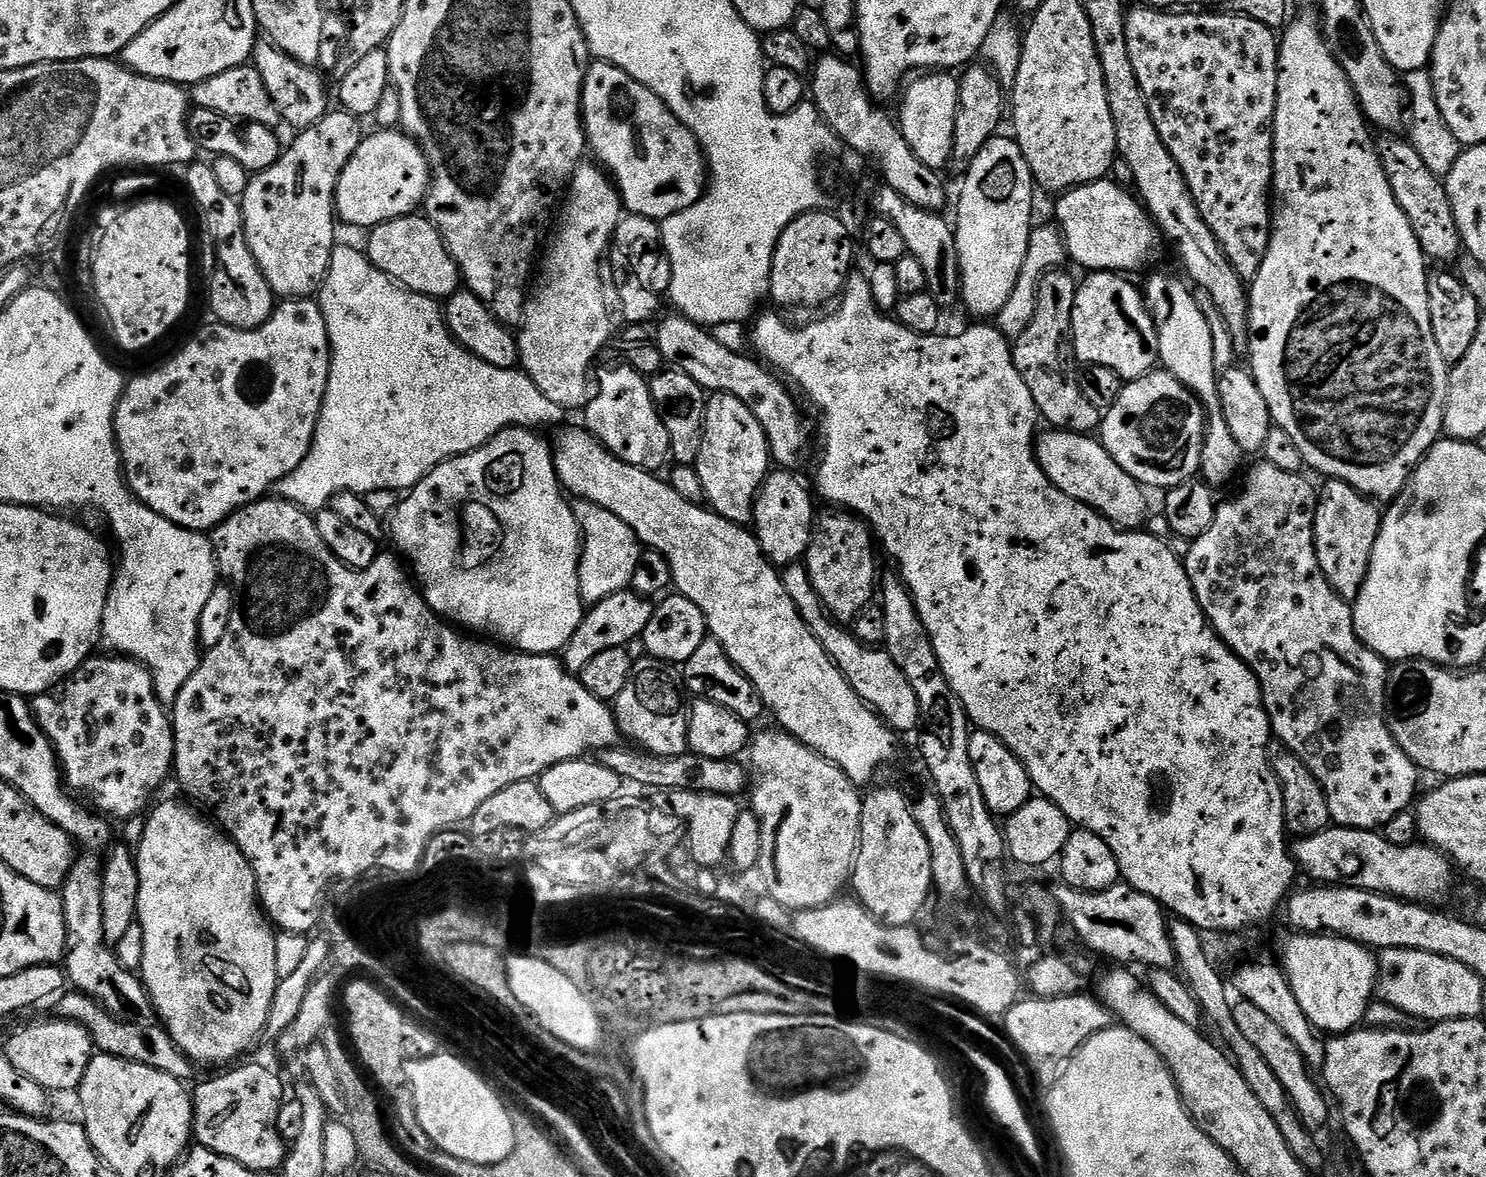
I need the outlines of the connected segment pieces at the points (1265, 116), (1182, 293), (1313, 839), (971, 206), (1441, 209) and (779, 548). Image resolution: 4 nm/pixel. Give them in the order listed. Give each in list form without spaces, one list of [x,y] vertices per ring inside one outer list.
[[[1141,6],[1129,11],[1126,15],[1126,47],[1130,49],[1130,63],[1134,66],[1134,74],[1138,74],[1138,86],[1142,86],[1142,94],[1146,98],[1146,106],[1150,106],[1150,118],[1154,118],[1154,126],[1158,126],[1158,134],[1162,138],[1162,142],[1166,146],[1166,150],[1170,150],[1170,154],[1174,158],[1174,162],[1181,167],[1182,174],[1185,176],[1186,186],[1189,187],[1190,194],[1193,195],[1194,202],[1197,203],[1198,213],[1205,219],[1206,225],[1213,231],[1214,238],[1220,244],[1222,250],[1226,254],[1230,265],[1240,275],[1245,282],[1251,282],[1258,278],[1258,270],[1262,270],[1262,262],[1266,258],[1266,250],[1270,246],[1270,238],[1272,237],[1272,217],[1274,215],[1273,205],[1270,203],[1270,197],[1273,195],[1272,187],[1272,167],[1274,166],[1274,150],[1272,149],[1272,123],[1276,121],[1276,99],[1278,98],[1278,58],[1280,57],[1280,45],[1278,36],[1275,31],[1266,26],[1262,26],[1262,22],[1254,22],[1254,18],[1246,18],[1235,14],[1227,14],[1228,16],[1211,16],[1208,10],[1188,10],[1181,14],[1176,10],[1161,10],[1159,8],[1149,8]]]
[[[1164,272],[1150,277],[1148,285],[1143,285],[1142,288],[1144,303],[1148,306],[1148,313],[1154,318],[1160,351],[1159,363],[1163,371],[1169,372],[1174,379],[1185,384],[1196,395],[1206,413],[1199,475],[1212,486],[1228,484],[1240,468],[1242,453],[1238,442],[1234,442],[1234,434],[1230,434],[1230,426],[1222,414],[1218,370],[1214,366],[1214,338],[1210,338],[1206,314],[1198,310],[1193,289],[1181,280],[1176,276],[1167,276]]]
[[[1329,826],[1313,836],[1301,836],[1295,843],[1290,851],[1299,871],[1312,879],[1309,881],[1324,886],[1361,888],[1413,904],[1436,906],[1451,894],[1457,876],[1452,861],[1437,848],[1424,842],[1394,846],[1376,830]]]
[[[1004,134],[993,136],[992,141],[982,146],[982,154],[974,158],[967,172],[963,173],[964,185],[960,188],[960,201],[956,204],[954,231],[958,258],[960,259],[960,300],[968,307],[972,318],[994,318],[1006,306],[1010,293],[1014,291],[1014,282],[1022,274],[1022,262],[1030,242],[1034,227],[1032,221],[1032,192],[1034,181],[1032,171],[1016,144],[1015,139],[1004,137]]]
[[[1388,134],[1383,137],[1385,140],[1376,140],[1376,149],[1383,169],[1386,170],[1387,181],[1394,191],[1394,198],[1409,218],[1411,229],[1414,230],[1425,257],[1431,261],[1434,259],[1451,263],[1457,259],[1462,245],[1449,194],[1441,177],[1432,174],[1422,158],[1418,158],[1418,150],[1414,150],[1411,142],[1407,139],[1399,140],[1398,137],[1396,134]]]
[[[788,470],[769,471],[768,477],[764,479],[764,485],[760,487],[752,511],[752,524],[756,541],[760,543],[764,557],[774,565],[795,564],[803,561],[808,555],[808,547],[812,544],[814,535],[814,496],[809,489],[808,492],[796,474]]]

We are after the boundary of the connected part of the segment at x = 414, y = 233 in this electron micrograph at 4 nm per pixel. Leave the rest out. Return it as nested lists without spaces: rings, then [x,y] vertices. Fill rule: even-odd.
[[[413,214],[387,220],[371,229],[367,236],[368,261],[378,266],[378,270],[382,270],[382,274],[386,274],[390,280],[395,280],[411,292],[431,296],[437,302],[447,301],[448,297],[461,291],[460,267],[445,246],[440,231],[430,223],[427,215]]]

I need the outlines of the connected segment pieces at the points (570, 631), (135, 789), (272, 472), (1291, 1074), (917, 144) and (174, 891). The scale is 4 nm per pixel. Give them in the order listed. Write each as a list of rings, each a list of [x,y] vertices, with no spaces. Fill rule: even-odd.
[[[489,442],[484,444],[480,451],[473,452],[471,455],[442,462],[429,476],[422,478],[422,482],[415,484],[403,497],[405,500],[397,506],[396,513],[392,516],[392,540],[396,543],[397,550],[395,549],[395,551],[405,561],[408,559],[412,563],[413,569],[411,568],[411,571],[414,573],[415,583],[418,585],[424,601],[432,607],[437,616],[467,630],[469,633],[491,638],[504,646],[511,646],[520,654],[534,656],[556,654],[568,645],[570,638],[574,638],[574,630],[578,630],[586,611],[586,605],[583,598],[580,597],[580,587],[578,586],[580,550],[582,547],[580,527],[572,512],[571,503],[566,499],[565,493],[556,479],[552,448],[545,446],[541,450],[540,456],[534,457],[531,464],[528,460],[516,460],[514,445],[500,443]]]
[[[100,655],[89,656],[78,670],[64,677],[50,691],[31,697],[30,703],[32,715],[56,752],[65,785],[81,797],[89,796],[91,807],[99,815],[105,818],[117,816],[117,821],[123,822],[147,813],[153,803],[152,795],[163,786],[167,776],[169,779],[173,775],[174,734],[169,713],[156,696],[148,669],[127,656]]]
[[[285,299],[273,307],[272,316],[257,328],[231,328],[228,324],[212,322],[209,328],[202,329],[173,360],[166,361],[153,372],[144,372],[125,383],[124,392],[116,407],[116,451],[120,454],[125,484],[143,504],[150,506],[150,510],[162,514],[162,518],[174,522],[179,528],[201,534],[211,533],[239,508],[265,499],[275,489],[277,482],[286,478],[286,474],[298,470],[302,458],[306,458],[310,450],[316,433],[316,423],[324,409],[324,395],[331,365],[332,347],[326,330],[326,318],[315,299]]]
[[[1240,1000],[1233,1003],[1232,1013],[1234,1023],[1240,1027],[1244,1037],[1256,1047],[1258,1054],[1262,1054],[1262,1058],[1266,1058],[1266,1063],[1270,1066],[1270,1070],[1274,1070],[1278,1082],[1282,1082],[1282,1086],[1286,1090],[1294,1110],[1300,1115],[1300,1120],[1305,1128],[1317,1130],[1316,1128],[1322,1127],[1328,1120],[1330,1100],[1325,1089],[1319,1083],[1316,1085],[1312,1081],[1313,1069],[1309,1068],[1308,1063],[1302,1058],[1302,1054],[1298,1054],[1298,1046],[1294,1042],[1290,1042],[1290,1038],[1286,1038],[1286,1033],[1270,1019],[1270,1014],[1258,1010],[1258,1006],[1254,1006],[1254,1002]]]
[[[944,70],[921,76],[924,76],[921,80],[916,80],[909,88],[907,85],[903,89],[904,101],[900,104],[900,116],[898,115],[900,133],[921,162],[940,170],[943,169],[943,164],[947,165],[952,158],[960,82],[955,75]]]
[[[164,800],[160,805],[158,804],[147,813],[144,820],[142,842],[134,852],[136,869],[140,879],[138,906],[136,907],[138,932],[140,928],[141,934],[144,935],[144,945],[140,948],[138,975],[144,981],[144,988],[152,1000],[152,1007],[158,1020],[160,1016],[159,1023],[168,1032],[172,1041],[185,1052],[189,1060],[200,1064],[202,1062],[224,1062],[226,1060],[236,1062],[241,1059],[239,1056],[256,1039],[259,1041],[264,1034],[264,1027],[270,1014],[270,1006],[274,1002],[274,990],[278,979],[274,966],[274,946],[276,945],[277,933],[258,899],[256,875],[253,874],[252,867],[248,864],[247,858],[244,857],[237,844],[221,831],[211,819],[201,815],[195,807],[189,806],[187,803],[184,803],[185,805],[179,804],[176,800]]]

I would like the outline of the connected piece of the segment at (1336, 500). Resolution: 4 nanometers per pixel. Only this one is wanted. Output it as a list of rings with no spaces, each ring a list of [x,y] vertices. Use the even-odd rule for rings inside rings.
[[[1328,480],[1325,483],[1325,488],[1322,487],[1318,492],[1318,503],[1316,506],[1316,521],[1314,522],[1314,538],[1316,539],[1316,553],[1318,554],[1318,566],[1322,566],[1322,574],[1326,574],[1326,578],[1330,582],[1330,586],[1334,589],[1343,600],[1347,600],[1349,602],[1354,602],[1358,598],[1358,594],[1362,590],[1362,586],[1364,585],[1364,579],[1366,578],[1366,574],[1368,573],[1368,567],[1370,566],[1370,558],[1372,557],[1372,551],[1374,550],[1374,546],[1376,545],[1376,539],[1378,538],[1378,534],[1380,533],[1380,522],[1382,519],[1382,512],[1373,501],[1369,500],[1367,496],[1363,496],[1358,490],[1354,490],[1354,486],[1350,486],[1346,482],[1342,482],[1341,480]]]

